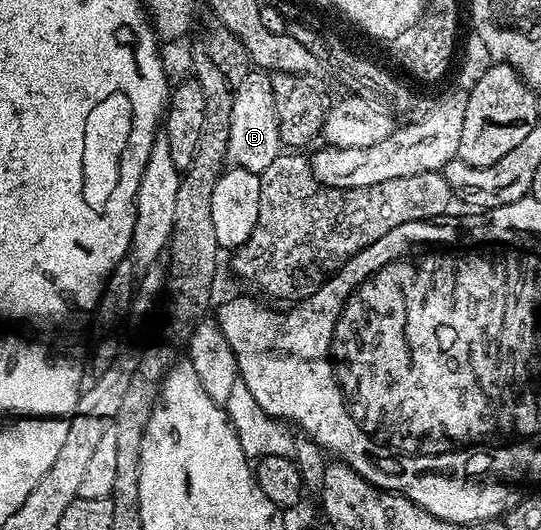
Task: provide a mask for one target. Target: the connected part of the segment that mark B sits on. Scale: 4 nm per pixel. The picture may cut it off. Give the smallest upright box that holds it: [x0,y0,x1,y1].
[228,70,282,174]

